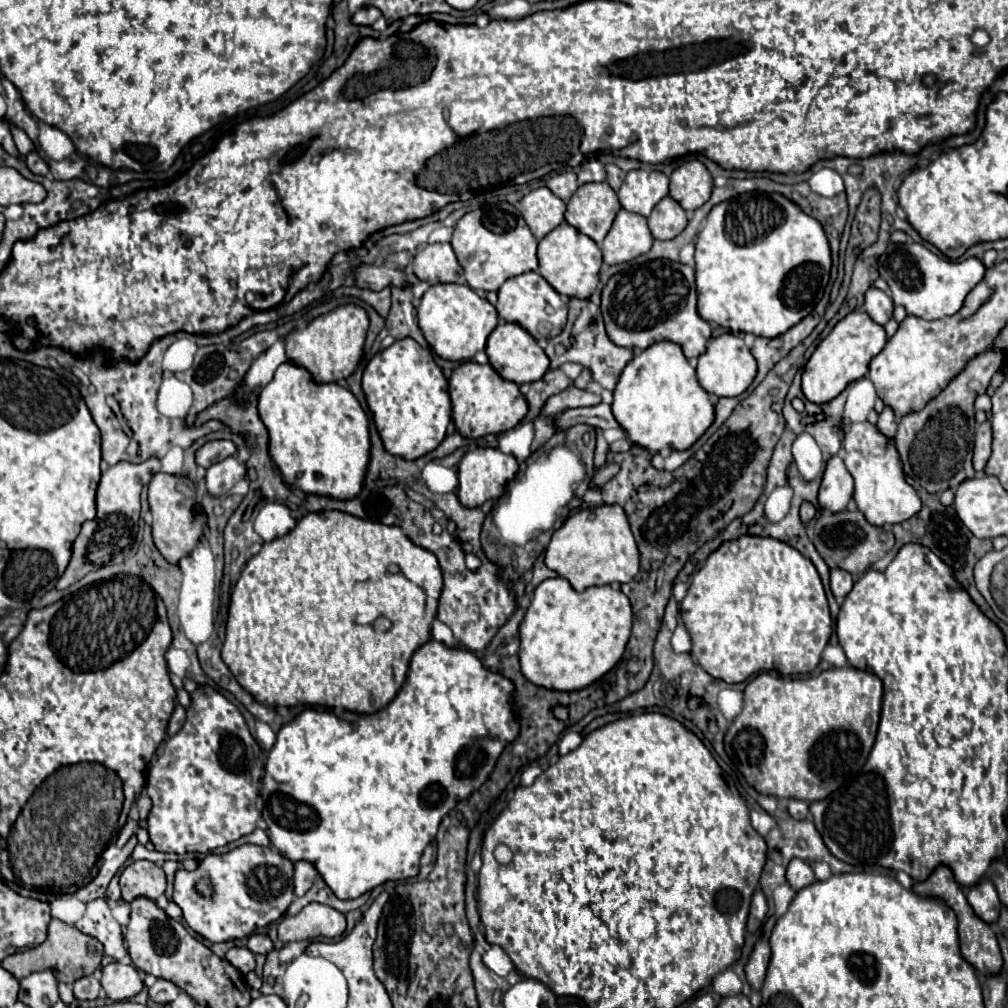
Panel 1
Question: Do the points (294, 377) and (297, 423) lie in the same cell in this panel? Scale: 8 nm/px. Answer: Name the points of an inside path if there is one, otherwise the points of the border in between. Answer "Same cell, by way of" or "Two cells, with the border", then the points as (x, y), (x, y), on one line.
Same cell, by way of (287, 388), (289, 404)

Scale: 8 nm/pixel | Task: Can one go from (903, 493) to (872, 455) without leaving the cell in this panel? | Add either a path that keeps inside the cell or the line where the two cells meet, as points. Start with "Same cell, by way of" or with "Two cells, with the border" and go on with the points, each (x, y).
Same cell, by way of (881, 478)

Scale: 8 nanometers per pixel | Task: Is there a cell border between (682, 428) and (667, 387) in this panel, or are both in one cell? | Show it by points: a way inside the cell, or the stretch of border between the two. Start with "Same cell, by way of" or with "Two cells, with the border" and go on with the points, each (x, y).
Same cell, by way of (682, 409)

